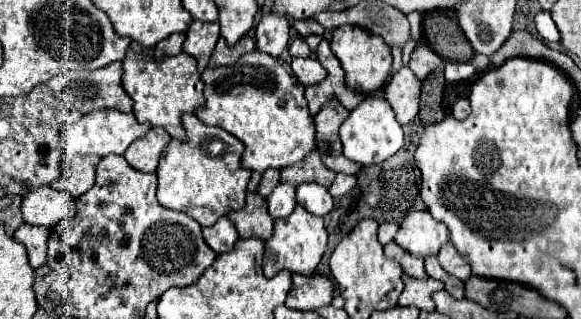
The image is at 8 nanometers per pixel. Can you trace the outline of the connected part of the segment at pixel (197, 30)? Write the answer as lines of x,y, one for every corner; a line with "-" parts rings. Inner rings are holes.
200,20
190,22
182,48
184,48
184,52
188,52
190,56
196,58
198,72
202,72
208,66
218,38
220,38
218,22
212,22
212,24
200,22

